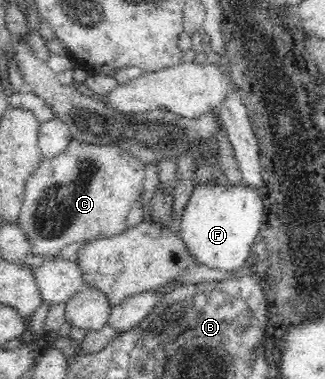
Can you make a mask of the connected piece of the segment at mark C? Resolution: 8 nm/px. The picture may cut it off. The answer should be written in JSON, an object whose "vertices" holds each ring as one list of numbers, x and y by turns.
{"vertices":[[72,138,68,147,53,158,43,158,31,173,24,186,24,203,17,219,27,240,31,243,31,253,48,260,60,251,78,241,96,241,104,237,114,237,126,230,126,217,132,205,139,201,144,185,144,163,134,154,122,150,120,146,86,143]]}

